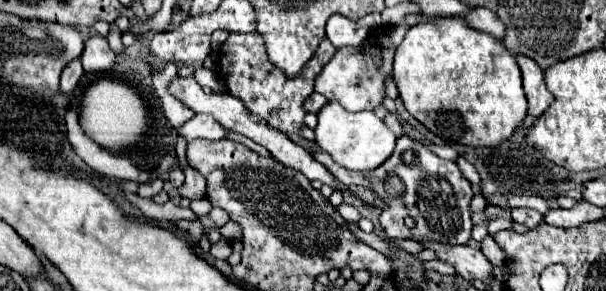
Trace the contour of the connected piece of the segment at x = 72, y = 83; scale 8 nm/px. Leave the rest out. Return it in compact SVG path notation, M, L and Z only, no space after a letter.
M72 60L66 68L64 68L64 72L62 72L62 78L60 78L60 92L62 94L70 94L74 88L76 88L76 84L80 82L80 78L82 78L82 64L80 64L80 60Z

